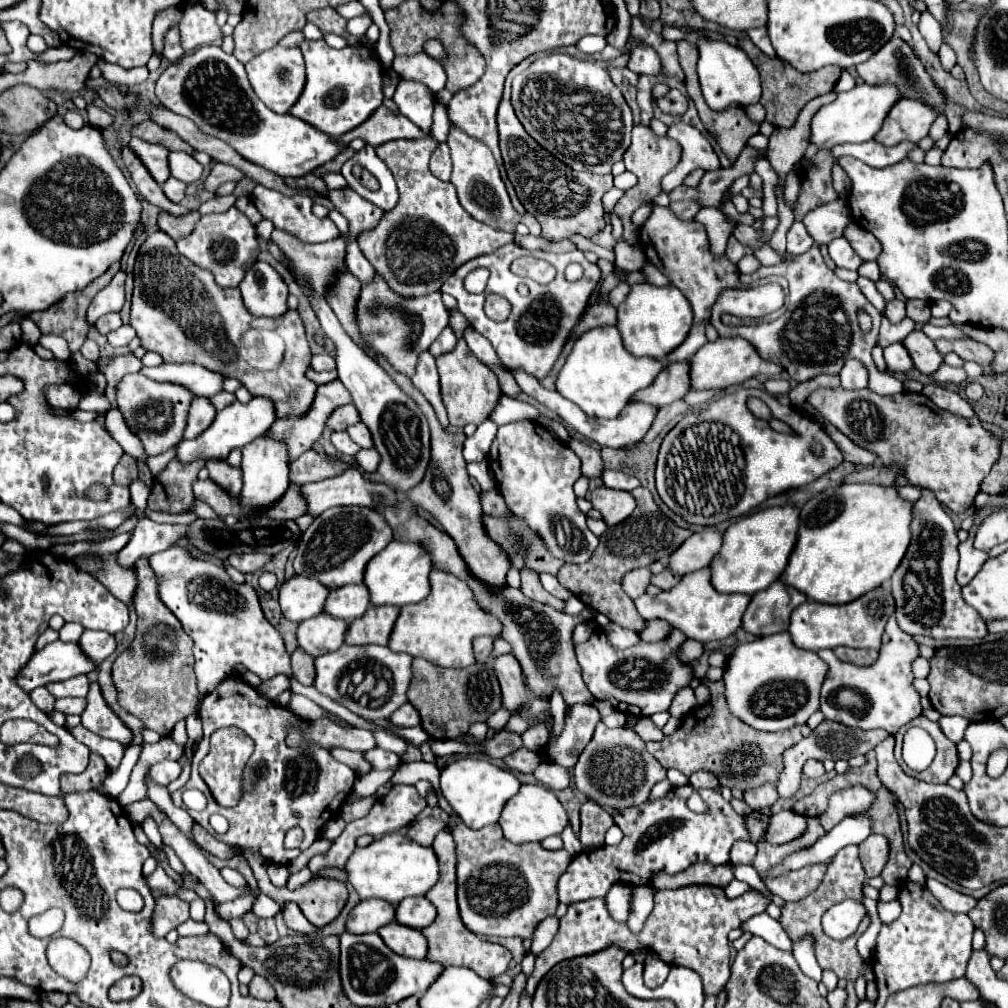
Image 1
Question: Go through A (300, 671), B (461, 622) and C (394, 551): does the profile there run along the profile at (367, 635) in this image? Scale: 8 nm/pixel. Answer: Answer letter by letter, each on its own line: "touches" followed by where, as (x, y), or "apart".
A: apart
B: touches (393, 626)
C: touches (386, 605)

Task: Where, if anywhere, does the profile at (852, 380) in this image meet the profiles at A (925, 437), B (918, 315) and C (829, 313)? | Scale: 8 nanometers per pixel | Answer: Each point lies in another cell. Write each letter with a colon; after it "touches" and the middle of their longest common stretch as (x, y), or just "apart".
A: touches (853, 389)
B: apart
C: touches (861, 364)

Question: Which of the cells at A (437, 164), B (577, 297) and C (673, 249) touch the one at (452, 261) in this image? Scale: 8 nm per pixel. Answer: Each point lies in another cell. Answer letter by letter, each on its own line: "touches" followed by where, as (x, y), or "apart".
A: touches (431, 171)
B: touches (470, 260)
C: apart

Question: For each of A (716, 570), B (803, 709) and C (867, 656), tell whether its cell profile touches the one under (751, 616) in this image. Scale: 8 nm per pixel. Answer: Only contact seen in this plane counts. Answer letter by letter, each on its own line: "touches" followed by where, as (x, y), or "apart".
A: touches (766, 588)
B: touches (773, 633)
C: apart

